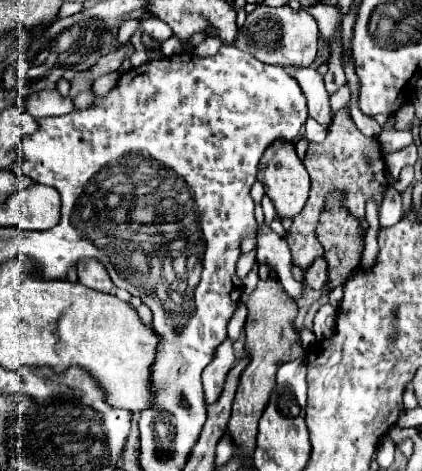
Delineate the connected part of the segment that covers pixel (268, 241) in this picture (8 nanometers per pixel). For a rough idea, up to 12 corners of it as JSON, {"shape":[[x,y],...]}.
{"shape":[[270,226],[258,230],[256,260],[276,270],[292,298],[304,284],[292,278],[290,248]]}

